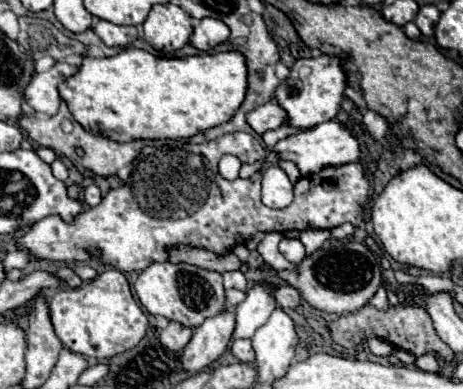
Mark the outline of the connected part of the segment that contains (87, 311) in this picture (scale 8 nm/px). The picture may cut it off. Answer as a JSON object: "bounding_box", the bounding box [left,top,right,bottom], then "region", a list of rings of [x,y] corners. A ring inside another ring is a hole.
{"bounding_box":[50,270,148,358],"region":[[[106,270],[92,282],[84,282],[80,288],[62,288],[50,302],[50,320],[60,342],[80,356],[110,358],[136,346],[148,328],[146,314],[132,298],[128,280],[120,270]]]}

